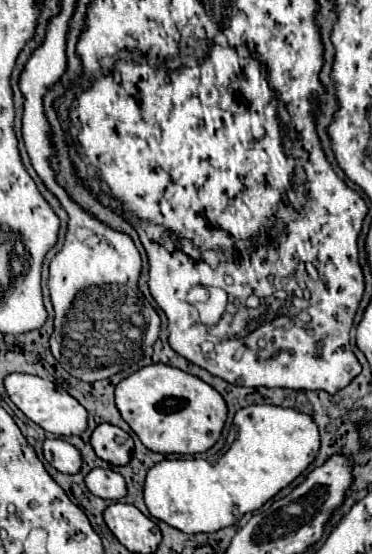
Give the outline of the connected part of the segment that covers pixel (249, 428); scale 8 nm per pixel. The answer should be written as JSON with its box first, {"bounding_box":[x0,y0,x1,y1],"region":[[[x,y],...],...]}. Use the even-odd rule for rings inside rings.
{"bounding_box":[144,404,320,534],"region":[[[254,404],[236,412],[226,446],[210,458],[188,458],[188,460],[162,460],[158,466],[152,466],[144,480],[144,502],[148,512],[166,522],[172,528],[178,528],[186,534],[198,532],[216,532],[220,528],[232,526],[238,518],[232,514],[234,506],[238,516],[262,508],[274,494],[286,488],[296,476],[300,476],[316,458],[320,448],[318,426],[308,414],[302,414],[294,408]]]}

